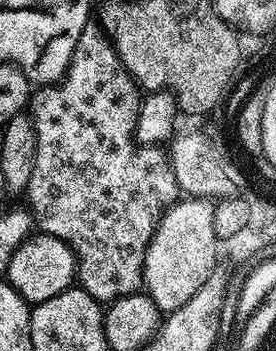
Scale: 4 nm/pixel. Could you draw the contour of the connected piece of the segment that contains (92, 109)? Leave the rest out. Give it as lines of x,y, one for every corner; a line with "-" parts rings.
89,20
77,40
77,48
73,48
73,56
69,68
57,82
52,82
49,86
38,87
32,93
29,103
29,117
35,136
37,138
37,156
33,160
33,176
29,176
29,184
25,191
26,205
31,211
34,225
42,233
52,234
54,238
59,238
63,243
75,253
77,263
77,282
81,289
89,296
93,296
100,304
110,304
117,298
124,298
127,294
134,294
143,286
143,265
149,244
155,235
155,229
159,227
159,222
163,215
180,201
181,191
177,184
177,176
171,167
171,159
166,149
159,146
140,146
135,141
135,122
139,118
139,103
141,101
141,90
131,73
123,66
123,61
119,59
119,53
115,51
111,44
111,39
107,37
102,25
98,21

